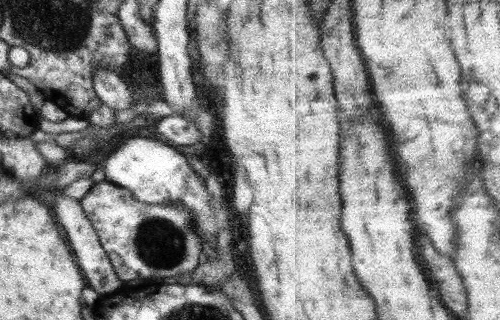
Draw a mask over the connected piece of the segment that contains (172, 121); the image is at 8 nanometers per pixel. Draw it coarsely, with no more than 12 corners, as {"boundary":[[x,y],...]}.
{"boundary":[[179,114],[157,120],[152,132],[175,145],[199,142],[199,131]]}

